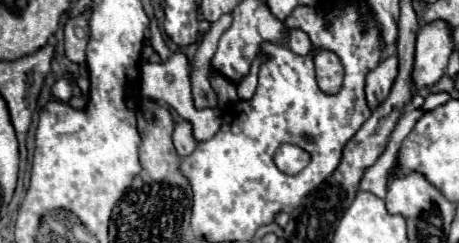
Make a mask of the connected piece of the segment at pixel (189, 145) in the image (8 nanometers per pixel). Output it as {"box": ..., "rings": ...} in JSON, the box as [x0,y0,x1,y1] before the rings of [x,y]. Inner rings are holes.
{"box":[172,120,197,157],"rings":[[[185,120],[175,125],[172,139],[176,153],[180,157],[186,157],[188,153],[192,153],[197,145],[192,129],[189,129],[189,125],[187,125],[187,121]]]}

